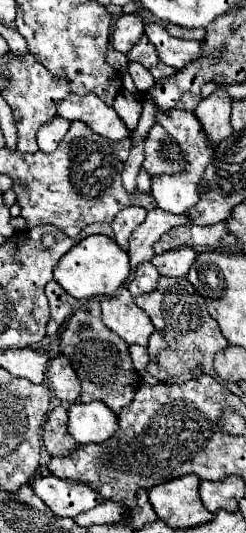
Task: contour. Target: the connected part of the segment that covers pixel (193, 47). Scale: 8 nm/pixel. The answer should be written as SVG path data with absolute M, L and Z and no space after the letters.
M159 23L147 25L145 27L145 35L155 45L155 49L159 53L159 59L165 65L171 65L175 69L183 69L187 63L191 63L193 59L201 57L203 41L177 39L173 35L169 35L167 29L163 25L159 25Z

